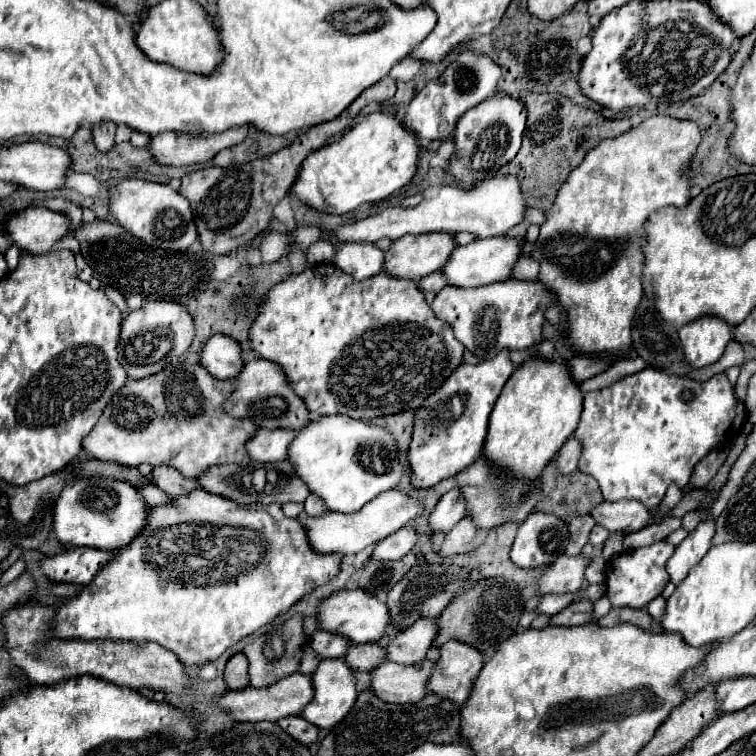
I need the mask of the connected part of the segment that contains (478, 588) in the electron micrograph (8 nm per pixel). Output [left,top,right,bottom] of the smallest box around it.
[435,577,523,659]

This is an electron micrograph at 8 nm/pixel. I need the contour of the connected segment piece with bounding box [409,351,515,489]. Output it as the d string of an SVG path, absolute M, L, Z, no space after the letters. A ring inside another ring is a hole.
M499 351L493 359L481 361L479 365L463 363L433 395L425 399L423 409L415 411L413 439L409 445L409 463L413 469L411 481L415 487L433 487L481 457L489 415L513 369L509 351ZM439 407L449 407L449 411L441 413Z

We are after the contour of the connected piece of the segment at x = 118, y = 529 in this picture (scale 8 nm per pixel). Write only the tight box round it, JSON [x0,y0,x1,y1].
[53,477,149,551]

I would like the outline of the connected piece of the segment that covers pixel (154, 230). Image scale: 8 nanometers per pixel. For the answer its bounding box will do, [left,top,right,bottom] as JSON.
[109,179,197,251]

